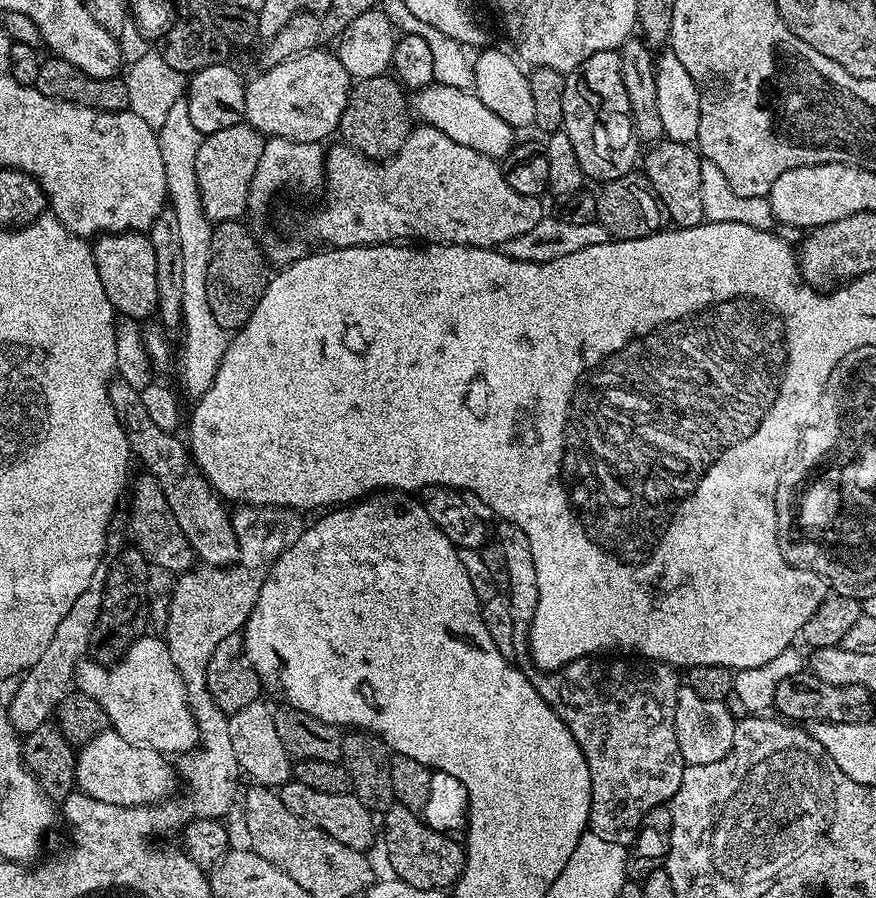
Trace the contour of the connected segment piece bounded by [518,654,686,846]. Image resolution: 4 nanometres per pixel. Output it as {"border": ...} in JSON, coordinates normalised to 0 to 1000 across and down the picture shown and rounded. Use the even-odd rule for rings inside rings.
{"border":[[[684,729],[662,731],[636,748],[621,748],[605,733],[592,736],[597,748],[610,768],[646,804],[655,826],[669,844],[674,857],[674,902],[670,925],[683,929],[692,938],[725,941],[731,918],[742,902],[761,896],[767,885],[779,875],[779,862],[783,854],[779,835],[774,835],[774,817],[769,817],[769,791],[774,782],[774,768],[779,764],[773,745],[765,739],[734,733],[686,733]]]}

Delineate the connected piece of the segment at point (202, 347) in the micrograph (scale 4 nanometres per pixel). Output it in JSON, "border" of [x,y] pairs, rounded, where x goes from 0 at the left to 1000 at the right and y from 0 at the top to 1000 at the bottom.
{"border":[[[213,110],[199,114],[191,125],[189,136],[180,144],[180,163],[185,167],[185,180],[189,185],[189,207],[192,227],[203,246],[208,273],[208,350],[210,359],[210,389],[205,392],[205,428],[211,442],[227,443],[240,434],[244,416],[260,389],[261,366],[244,359],[240,345],[240,332],[235,332],[235,301],[240,301],[240,269],[242,268],[243,246],[235,243],[231,234],[231,220],[226,212],[226,194],[221,180],[226,176],[226,163],[231,153],[217,133]]]}

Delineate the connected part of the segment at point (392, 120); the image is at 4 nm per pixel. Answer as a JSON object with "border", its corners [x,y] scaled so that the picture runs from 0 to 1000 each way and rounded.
{"border":[[[439,82],[403,92],[395,120],[390,122],[386,151],[422,178],[446,178],[451,169],[459,167],[471,141],[473,129],[462,99],[446,84]]]}

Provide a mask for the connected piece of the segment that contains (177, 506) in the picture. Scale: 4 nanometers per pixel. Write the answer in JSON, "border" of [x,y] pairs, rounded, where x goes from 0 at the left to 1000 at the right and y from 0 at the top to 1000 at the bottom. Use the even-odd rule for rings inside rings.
{"border":[[[138,421],[123,424],[126,450],[135,461],[135,470],[139,470],[139,479],[146,489],[150,507],[164,516],[163,524],[175,530],[185,541],[185,550],[189,550],[189,559],[194,568],[199,568],[199,577],[203,577],[203,586],[208,586],[208,595],[212,595],[212,604],[217,604],[223,620],[234,629],[243,633],[258,633],[268,628],[272,621],[272,601],[267,595],[265,577],[257,558],[242,547],[240,537],[228,524],[226,518],[219,516],[219,504],[213,493],[204,490],[201,481],[186,481],[162,452],[160,434],[148,430]]]}

